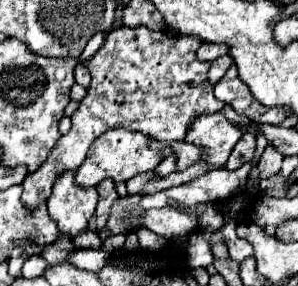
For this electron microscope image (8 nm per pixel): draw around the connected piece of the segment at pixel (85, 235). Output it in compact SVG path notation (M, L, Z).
M87 229L87 231L79 233L77 239L73 239L73 243L75 243L75 247L79 247L79 249L83 249L83 247L95 247L95 249L97 249L97 247L101 245L101 239L97 237L97 231Z

